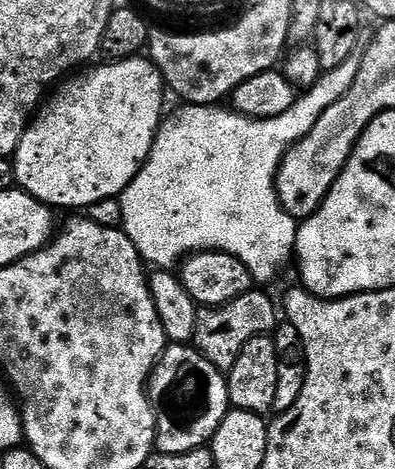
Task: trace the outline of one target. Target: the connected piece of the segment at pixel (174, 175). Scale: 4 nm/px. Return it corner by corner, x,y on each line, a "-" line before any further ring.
352,57
346,59
341,65
337,65
337,69
332,71
324,71
319,79
311,87
306,88
296,98
295,103
285,113
281,113
281,117
273,117
272,119
247,119
244,115
236,115
230,109
224,109
219,105
179,105
175,112
168,114
163,122
159,124
159,129
155,137
155,144
151,147
151,152
143,167
135,174
135,180
128,185
123,191
121,202
123,202
123,223
121,222
121,230
129,237
129,241
133,241
133,245
139,251
139,258
144,264
150,265
155,269
171,269
174,263
186,260
192,253
200,251
224,251
233,257
237,257
247,266
252,280
259,285
267,285
263,283
271,283
275,279
275,274
282,267
283,262
288,258
292,258
295,250
295,232
297,230
297,220
289,214
279,203
279,198
275,192
275,174
279,172
279,163
283,160
288,149
303,139
309,129
313,129
313,125
317,125
317,121
321,117
321,113
325,109
329,109
329,105
333,105
333,101
337,101
345,92
353,85
354,78
357,77
360,60

